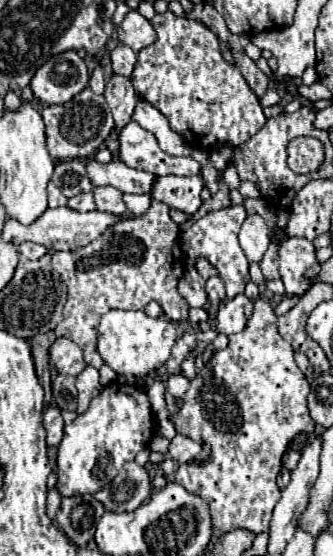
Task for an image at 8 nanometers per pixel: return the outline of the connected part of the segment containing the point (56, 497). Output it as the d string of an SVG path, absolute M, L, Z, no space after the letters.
M52 487L50 491L48 491L48 501L46 501L46 513L48 513L48 517L50 519L54 519L56 517L56 511L58 511L58 507L60 507L60 491L56 489L56 487Z

